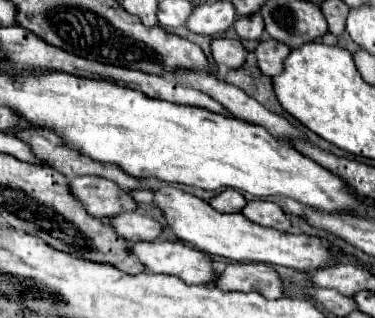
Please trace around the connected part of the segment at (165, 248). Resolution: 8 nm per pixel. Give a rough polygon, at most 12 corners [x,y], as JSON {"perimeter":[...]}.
{"perimeter":[[182,242],[130,244],[152,274],[186,284],[214,278],[210,256]]}

